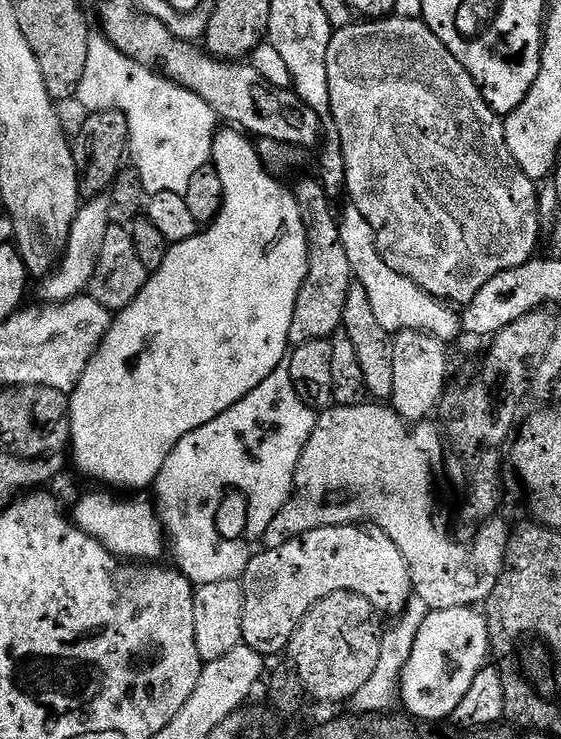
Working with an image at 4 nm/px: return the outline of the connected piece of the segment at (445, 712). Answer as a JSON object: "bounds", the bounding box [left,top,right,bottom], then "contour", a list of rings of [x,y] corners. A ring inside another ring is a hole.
{"bounds":[398,607,489,721],"contour":[[[470,607],[429,612],[400,675],[398,700],[403,711],[417,720],[447,721],[489,656],[488,617],[483,611]]]}

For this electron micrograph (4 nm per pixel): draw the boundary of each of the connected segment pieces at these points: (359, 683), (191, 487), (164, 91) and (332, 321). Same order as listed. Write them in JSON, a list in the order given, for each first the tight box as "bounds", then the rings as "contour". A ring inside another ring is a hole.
[{"bounds":[286,592,382,704],"contour":[[[331,592],[326,599],[319,600],[319,602],[309,610],[308,615],[305,616],[299,626],[296,627],[296,632],[292,635],[292,640],[288,643],[286,649],[287,655],[292,655],[292,660],[290,659],[291,667],[294,669],[296,675],[299,676],[300,682],[304,686],[304,691],[309,697],[313,696],[316,700],[325,700],[328,704],[336,704],[339,700],[348,702],[358,694],[358,690],[362,690],[362,686],[366,686],[370,674],[374,674],[374,666],[378,666],[378,654],[380,653],[382,628],[376,625],[376,619],[378,619],[376,609],[373,608],[370,601],[364,596],[359,596],[357,592]]]},{"bounds":[154,366,317,585],"contour":[[[281,366],[273,370],[270,378],[266,378],[242,402],[230,406],[214,422],[206,422],[198,430],[186,434],[170,450],[170,458],[162,466],[154,485],[154,493],[160,499],[158,511],[160,520],[164,524],[167,535],[170,537],[170,548],[176,551],[175,567],[183,572],[193,585],[209,584],[210,582],[222,582],[226,578],[224,572],[224,556],[220,553],[222,541],[220,532],[216,529],[216,517],[213,509],[208,509],[212,499],[223,488],[233,488],[241,492],[248,501],[249,521],[260,532],[267,530],[271,524],[277,523],[280,512],[284,509],[284,503],[292,494],[292,483],[298,470],[298,458],[302,458],[302,450],[306,442],[310,442],[310,434],[316,425],[317,413],[311,406],[296,393],[294,382],[290,378],[290,370],[287,366]]]},{"bounds":[75,34,218,194],"contour":[[[92,34],[88,38],[86,70],[82,70],[82,82],[78,82],[75,103],[88,108],[89,113],[111,110],[120,112],[128,123],[128,147],[130,160],[136,173],[142,178],[142,186],[149,194],[153,192],[183,193],[190,186],[190,177],[202,170],[212,159],[212,140],[218,131],[215,110],[198,94],[186,90],[159,71],[146,64],[134,62],[122,54],[103,34]]]},{"bounds":[290,179,354,345],"contour":[[[319,179],[300,180],[294,187],[294,195],[308,239],[308,273],[300,287],[298,302],[294,306],[294,322],[290,326],[293,345],[309,344],[315,340],[328,340],[341,331],[346,310],[346,296],[354,282],[352,263],[342,246],[342,234],[337,213],[332,213],[333,201]]]}]

